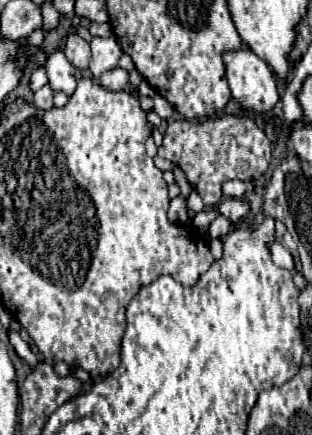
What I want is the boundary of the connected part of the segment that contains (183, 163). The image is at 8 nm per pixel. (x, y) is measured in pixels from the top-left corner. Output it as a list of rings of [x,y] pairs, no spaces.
[[[225,115],[207,123],[179,119],[169,123],[163,135],[163,143],[159,147],[159,157],[179,165],[189,183],[199,191],[203,203],[207,207],[215,207],[221,201],[221,187],[225,181],[251,181],[267,171],[271,161],[271,143],[265,137],[263,129],[259,129],[255,119],[251,117]]]

